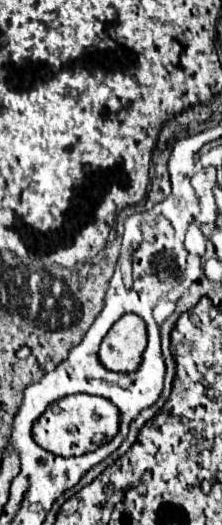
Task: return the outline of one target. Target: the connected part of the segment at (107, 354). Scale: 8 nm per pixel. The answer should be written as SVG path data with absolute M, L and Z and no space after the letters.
M125 314L105 334L99 348L99 362L113 372L135 372L145 346L145 322L137 314Z

